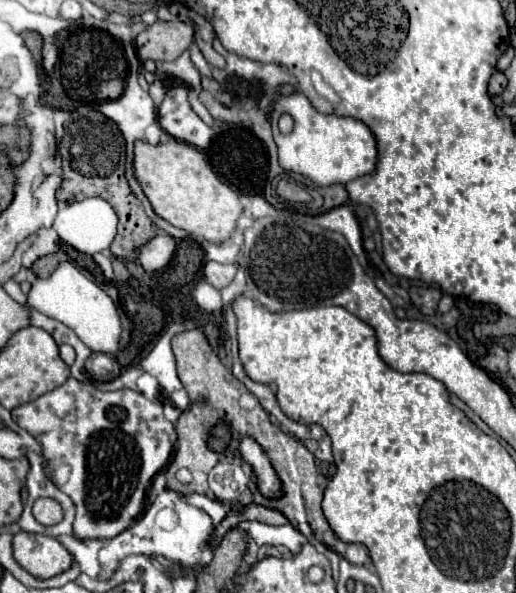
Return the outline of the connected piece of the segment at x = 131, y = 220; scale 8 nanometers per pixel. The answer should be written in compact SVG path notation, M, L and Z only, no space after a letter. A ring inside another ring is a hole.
M86 108L80 114L76 112L64 124L64 136L58 142L58 154L62 160L62 186L58 190L58 200L70 204L74 200L82 200L84 196L100 196L108 200L118 216L118 236L110 244L110 252L120 260L134 262L136 250L142 248L148 240L156 236L156 226L146 216L142 202L134 196L126 182L126 142L122 132L110 118L106 118L96 108Z

